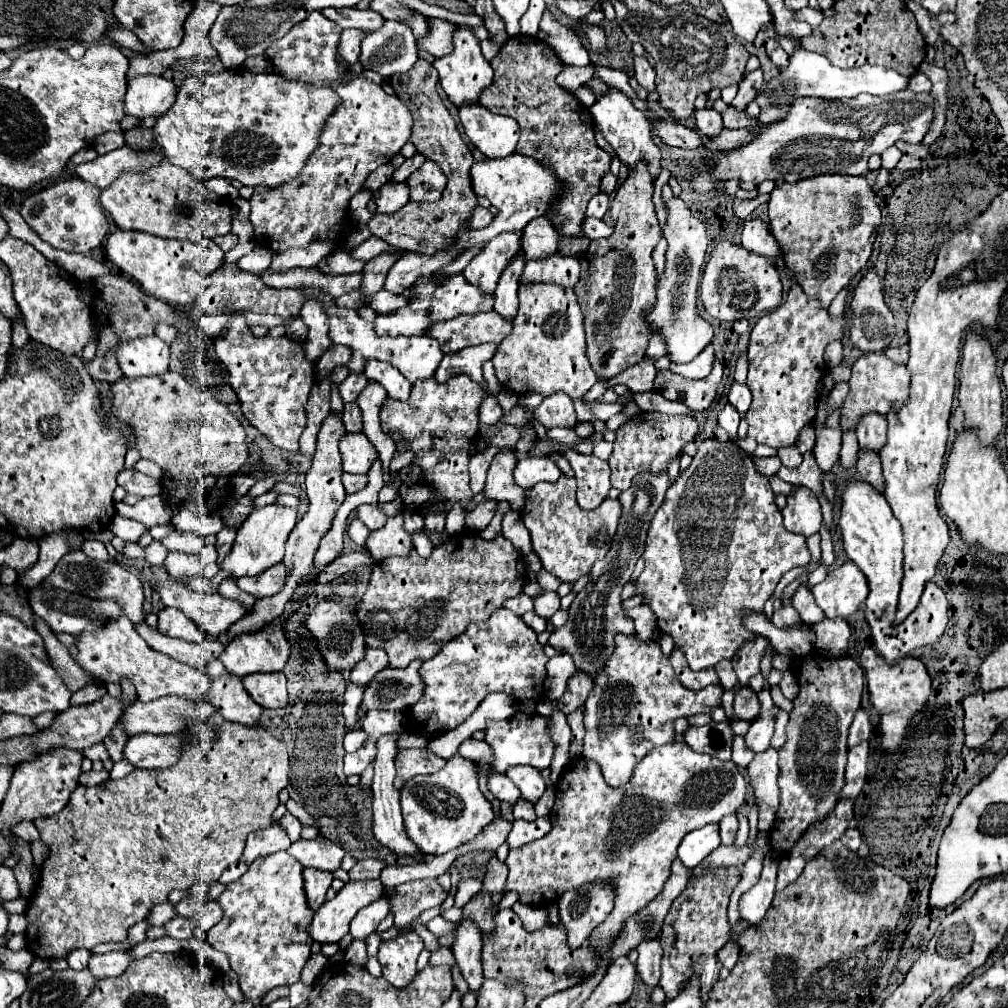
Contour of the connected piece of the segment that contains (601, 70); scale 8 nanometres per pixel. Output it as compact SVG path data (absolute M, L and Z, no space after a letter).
M592 65L592 67L596 67L596 69L594 69L594 77L602 79L602 81L604 81L606 85L610 85L610 87L622 89L640 111L646 111L646 101L636 99L636 93L634 93L632 87L628 85L628 75L626 75L626 73L616 71L616 69L610 69L610 67L604 67L604 65Z

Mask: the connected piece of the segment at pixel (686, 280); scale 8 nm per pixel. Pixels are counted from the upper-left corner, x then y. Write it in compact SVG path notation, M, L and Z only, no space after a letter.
M672 199L668 203L668 225L664 229L664 239L668 241L666 251L666 277L658 283L658 299L652 309L646 311L646 319L656 331L666 337L668 355L674 363L692 361L712 339L712 327L706 319L700 319L696 311L696 289L700 279L700 267L708 249L708 237L704 223L692 215L682 199Z

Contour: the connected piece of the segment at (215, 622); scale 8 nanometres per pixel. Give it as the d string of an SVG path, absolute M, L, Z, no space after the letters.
M152 567L152 573L154 573L154 587L160 593L162 603L166 607L176 607L176 609L184 611L204 633L208 633L212 637L220 637L222 631L226 631L226 627L230 627L230 623L236 623L246 613L246 607L240 601L226 599L220 593L196 593L184 585L170 581L162 567Z

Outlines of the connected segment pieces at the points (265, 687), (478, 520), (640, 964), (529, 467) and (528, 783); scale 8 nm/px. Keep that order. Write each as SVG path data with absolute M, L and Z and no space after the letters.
M254 673L242 679L244 689L250 697L268 709L286 707L288 691L286 691L286 675L284 673Z
M482 501L470 513L466 513L466 525L468 525L468 529L474 529L474 531L486 529L488 523L490 523L490 519L494 517L496 505L498 505L496 501Z
M648 939L642 941L638 945L638 961L636 961L636 969L640 979L646 985L658 985L660 981L660 959L662 959L662 947L660 947L660 939Z
M526 457L526 459L518 461L518 465L514 469L514 479L522 489L530 489L540 481L556 483L560 475L562 475L562 471L548 457Z
M516 765L516 767L508 767L506 777L520 789L522 799L536 803L540 799L540 795L544 793L546 785L544 779L540 777L540 771L530 767L530 765Z

